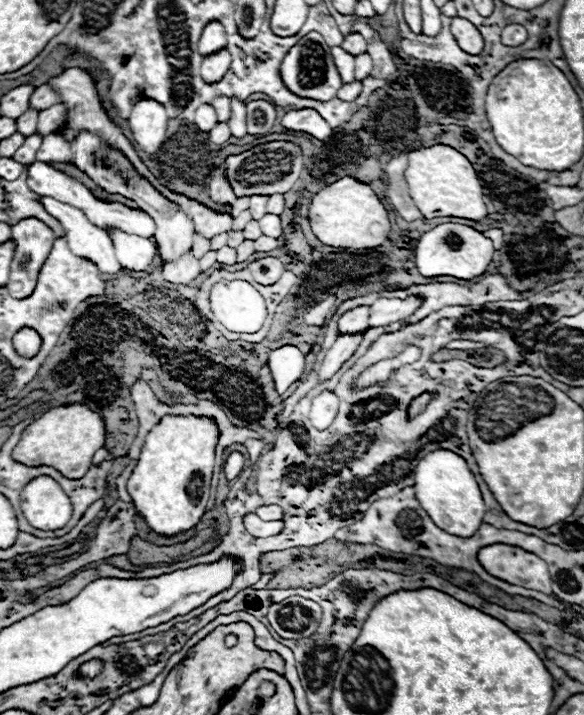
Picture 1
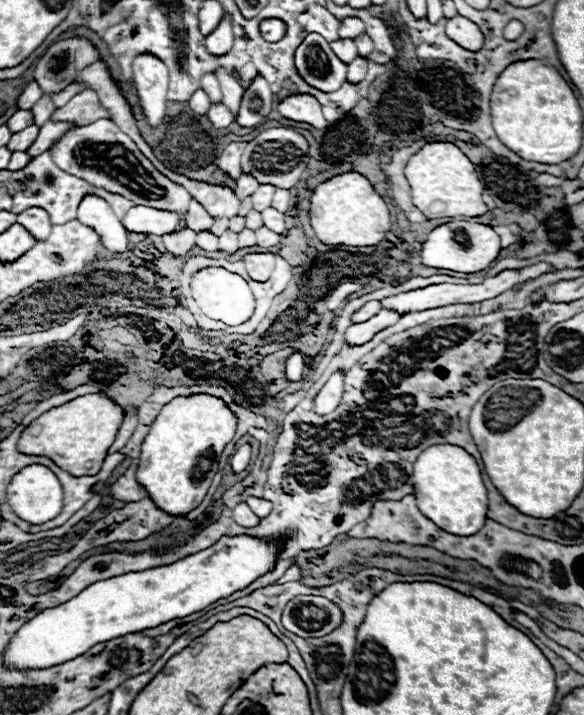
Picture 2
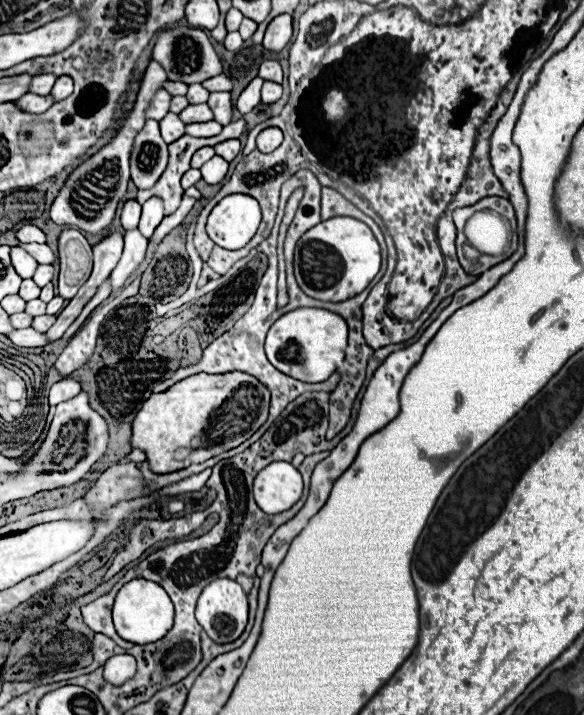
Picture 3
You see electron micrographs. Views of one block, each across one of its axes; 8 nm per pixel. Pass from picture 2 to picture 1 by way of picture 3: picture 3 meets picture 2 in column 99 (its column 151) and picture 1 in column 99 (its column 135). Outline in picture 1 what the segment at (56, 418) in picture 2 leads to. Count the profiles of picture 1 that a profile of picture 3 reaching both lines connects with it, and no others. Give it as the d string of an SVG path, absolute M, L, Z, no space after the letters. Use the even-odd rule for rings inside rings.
M72 404L48 410L24 428L22 440L12 450L12 458L26 466L52 466L64 478L82 478L92 464L92 456L104 446L104 422L86 404Z

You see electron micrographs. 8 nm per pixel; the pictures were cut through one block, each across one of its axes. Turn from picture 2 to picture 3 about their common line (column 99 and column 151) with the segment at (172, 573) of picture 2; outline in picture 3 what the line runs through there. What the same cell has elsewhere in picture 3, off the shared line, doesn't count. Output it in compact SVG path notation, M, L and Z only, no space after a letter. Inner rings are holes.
M142 578L132 580L116 596L114 626L116 626L116 632L120 634L120 638L126 642L140 644L140 646L158 642L172 628L172 620L174 620L174 606L172 606L168 594L164 592L164 588L158 586L156 582L142 580Z

